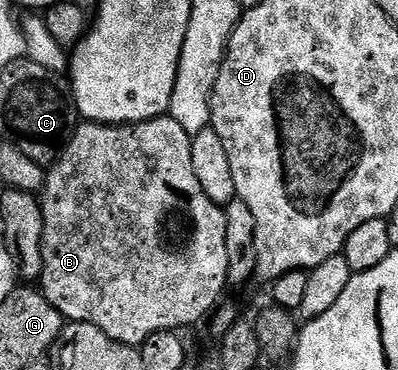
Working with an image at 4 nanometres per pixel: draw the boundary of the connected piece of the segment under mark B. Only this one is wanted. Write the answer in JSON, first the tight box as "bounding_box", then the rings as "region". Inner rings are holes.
{"bounding_box":[39,115,230,346],"region":[[[171,115],[159,116],[157,120],[147,120],[141,124],[93,124],[84,122],[77,127],[71,140],[64,146],[63,155],[46,172],[42,193],[44,206],[44,242],[42,258],[44,273],[40,275],[39,287],[49,302],[63,314],[65,321],[98,326],[110,338],[123,344],[142,346],[150,334],[185,330],[199,320],[207,321],[217,311],[224,291],[230,288],[228,271],[230,254],[226,248],[226,214],[224,208],[215,204],[202,188],[202,182],[194,172],[192,161],[192,136]]]}

